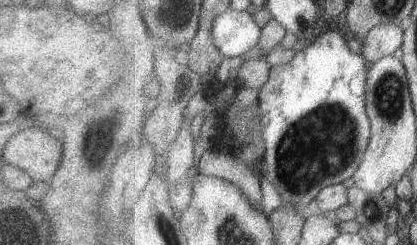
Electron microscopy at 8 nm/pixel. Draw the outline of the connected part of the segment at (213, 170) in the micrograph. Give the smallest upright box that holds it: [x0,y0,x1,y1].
[196,147,262,209]

